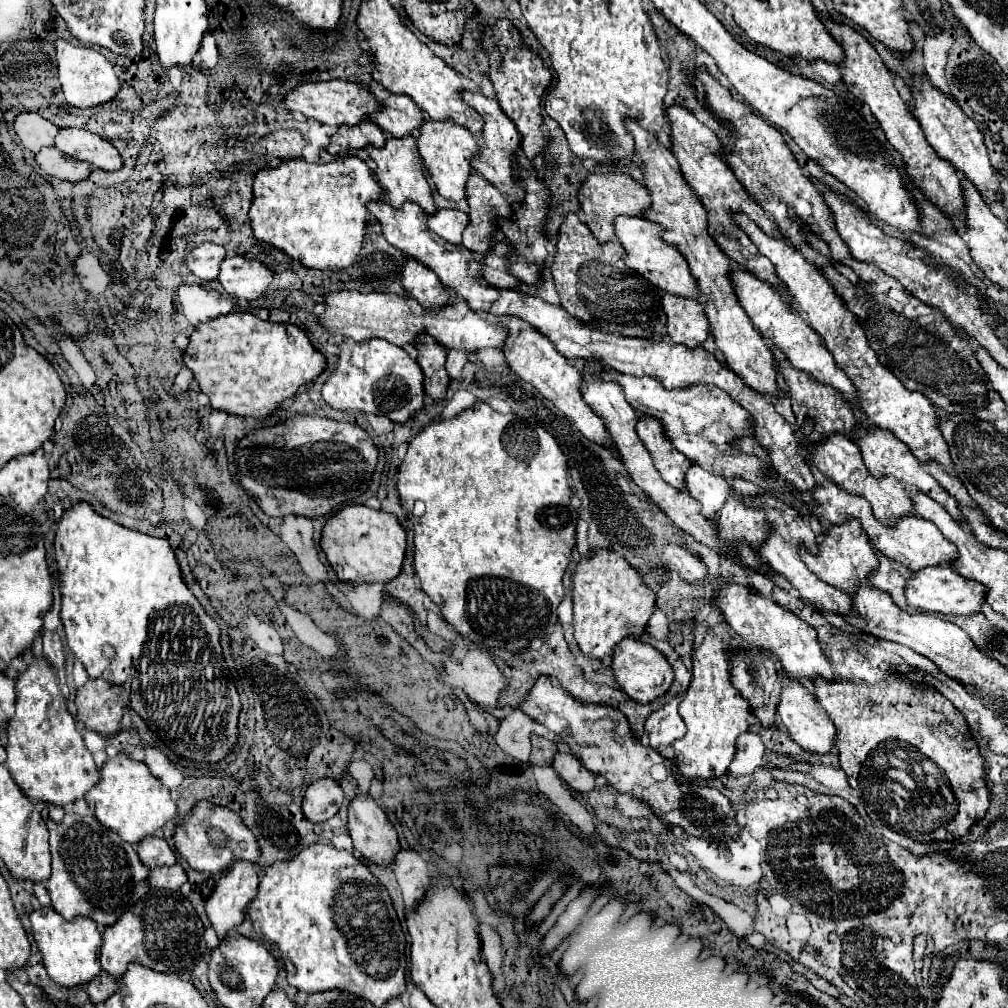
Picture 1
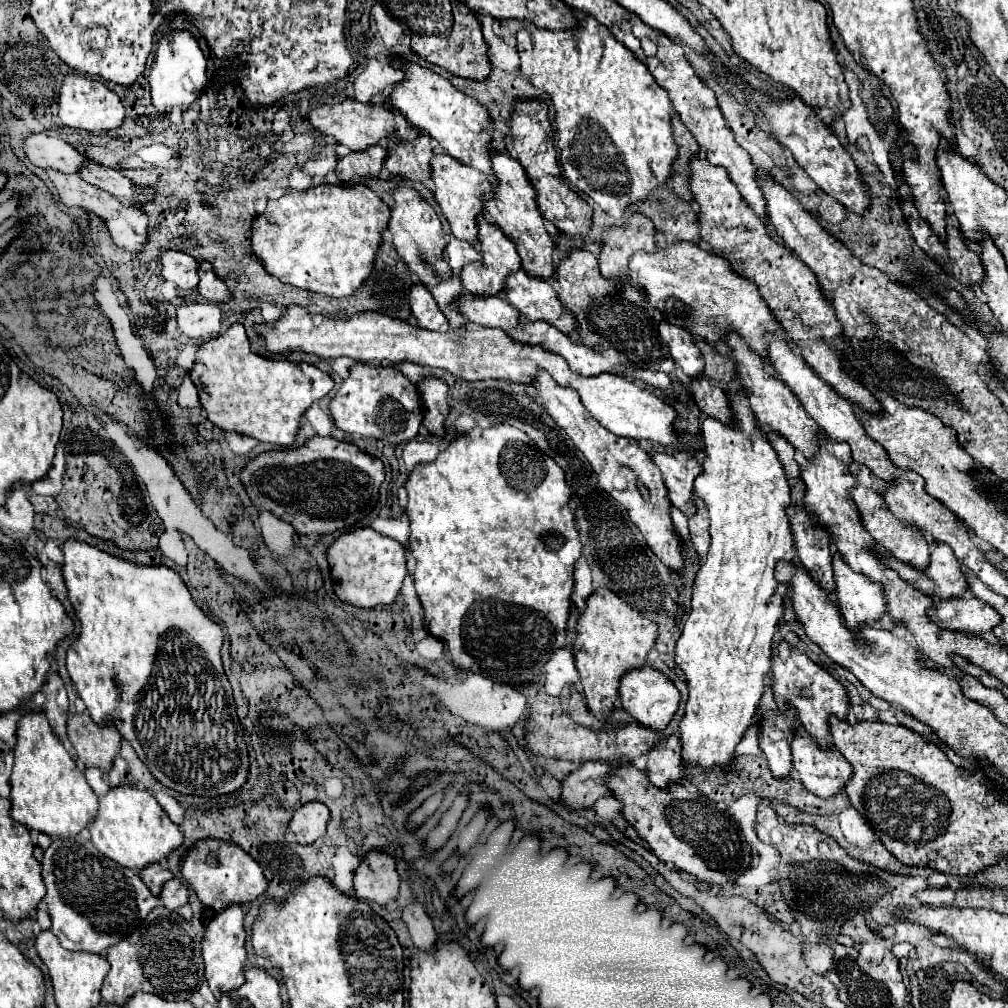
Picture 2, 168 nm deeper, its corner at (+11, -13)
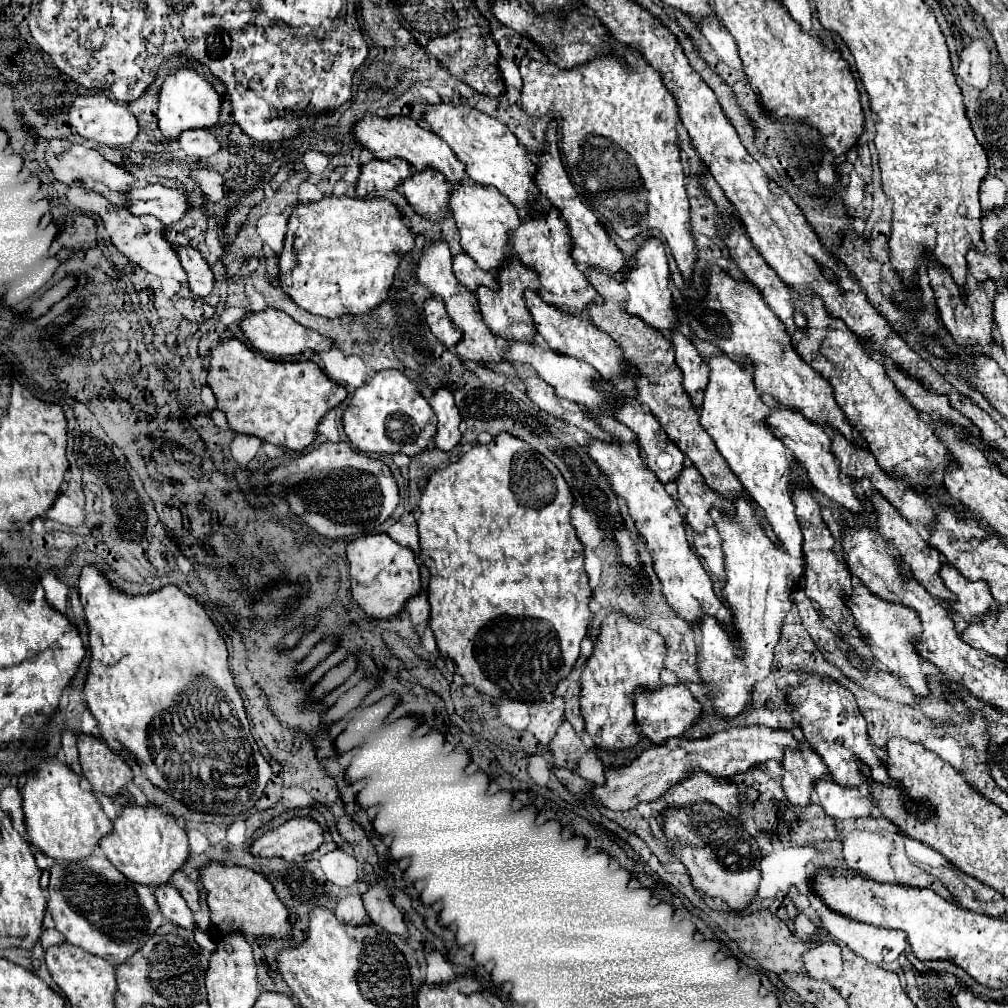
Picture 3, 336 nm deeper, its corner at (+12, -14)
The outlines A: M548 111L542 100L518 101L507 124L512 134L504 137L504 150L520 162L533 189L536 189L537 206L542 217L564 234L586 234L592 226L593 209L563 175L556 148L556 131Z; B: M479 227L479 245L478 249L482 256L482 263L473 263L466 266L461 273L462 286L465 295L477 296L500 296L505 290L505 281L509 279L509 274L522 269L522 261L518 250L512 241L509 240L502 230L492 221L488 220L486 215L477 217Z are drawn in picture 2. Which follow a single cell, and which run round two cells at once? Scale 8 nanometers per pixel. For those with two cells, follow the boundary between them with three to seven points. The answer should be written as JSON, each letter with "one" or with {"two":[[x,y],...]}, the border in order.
{"A":"one","B":"one"}

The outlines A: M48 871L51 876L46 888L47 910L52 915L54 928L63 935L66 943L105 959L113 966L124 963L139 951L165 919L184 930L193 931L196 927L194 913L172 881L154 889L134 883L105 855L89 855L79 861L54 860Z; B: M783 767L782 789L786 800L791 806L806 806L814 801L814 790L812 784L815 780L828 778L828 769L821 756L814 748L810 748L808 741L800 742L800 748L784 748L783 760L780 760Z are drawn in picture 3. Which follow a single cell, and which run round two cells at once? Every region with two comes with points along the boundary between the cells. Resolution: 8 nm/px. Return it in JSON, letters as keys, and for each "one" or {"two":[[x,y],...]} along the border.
{"A":{"two":[[153,889],[158,909],[165,918]]},"B":"one"}

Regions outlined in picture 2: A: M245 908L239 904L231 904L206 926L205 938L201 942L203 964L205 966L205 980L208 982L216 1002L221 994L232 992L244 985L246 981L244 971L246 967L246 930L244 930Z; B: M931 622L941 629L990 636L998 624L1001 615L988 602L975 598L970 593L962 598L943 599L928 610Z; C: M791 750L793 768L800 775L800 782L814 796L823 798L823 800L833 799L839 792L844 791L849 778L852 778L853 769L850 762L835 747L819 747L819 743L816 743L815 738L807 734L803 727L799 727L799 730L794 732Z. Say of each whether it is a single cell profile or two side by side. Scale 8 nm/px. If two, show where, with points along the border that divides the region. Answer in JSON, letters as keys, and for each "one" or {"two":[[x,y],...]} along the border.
{"A":"one","B":"one","C":"one"}

